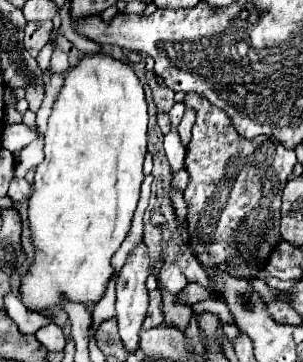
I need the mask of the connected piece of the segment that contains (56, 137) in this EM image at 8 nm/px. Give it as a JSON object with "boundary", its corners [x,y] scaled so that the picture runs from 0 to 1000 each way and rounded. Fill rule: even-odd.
{"boundary":[[[320,146],[274,152],[254,185],[228,185],[149,362],[149,439],[116,467],[109,533],[89,555],[89,616],[116,710],[69,771],[63,809],[96,859],[175,859],[208,831],[274,843],[333,831],[360,771],[380,760],[366,710],[419,655],[459,555],[472,439],[488,420],[488,334],[472,229],[419,174]]]}

